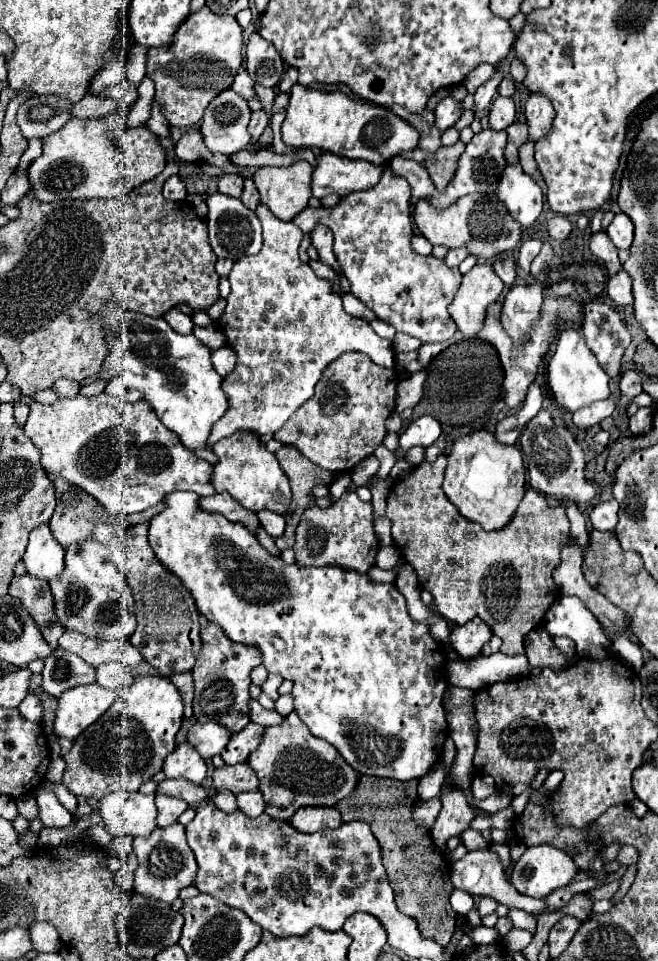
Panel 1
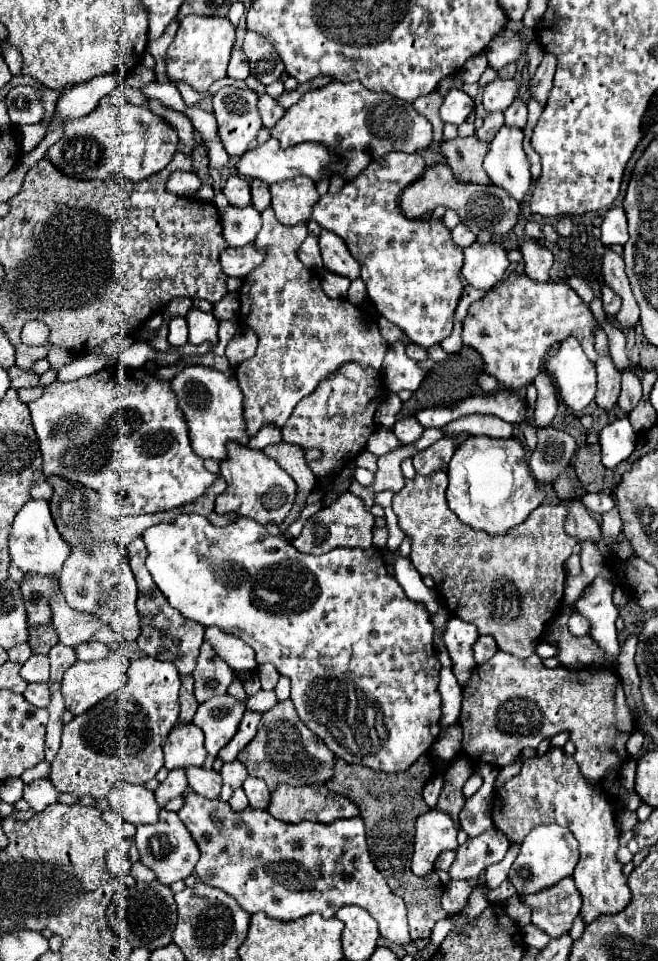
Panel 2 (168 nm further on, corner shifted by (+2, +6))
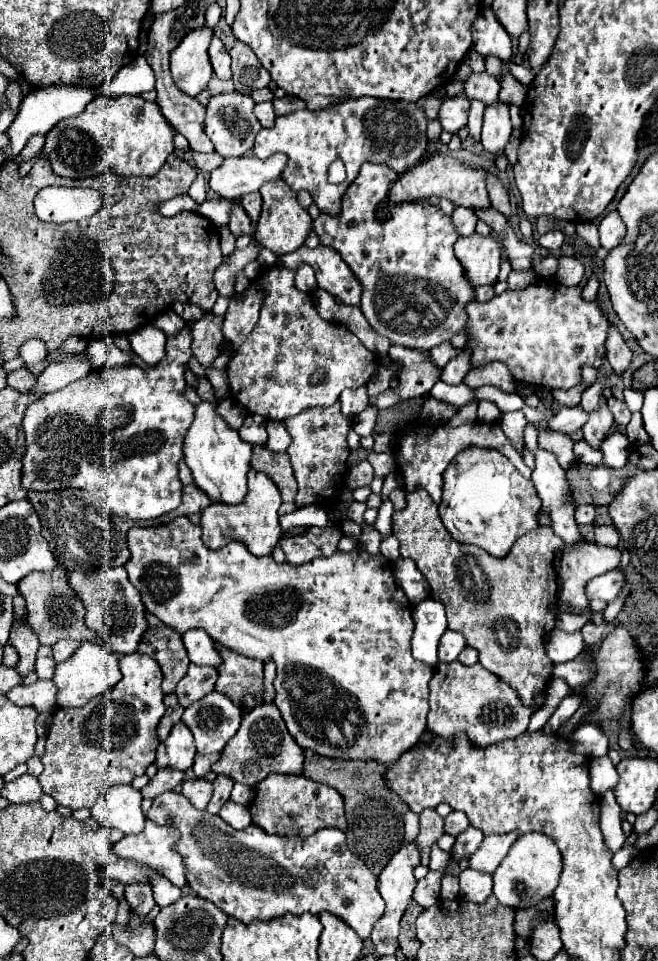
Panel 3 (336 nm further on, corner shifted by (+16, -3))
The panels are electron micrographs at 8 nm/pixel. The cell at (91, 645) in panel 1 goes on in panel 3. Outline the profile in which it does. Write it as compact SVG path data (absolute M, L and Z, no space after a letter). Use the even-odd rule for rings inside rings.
M56 568L52 574L28 574L28 578L24 578L24 582L18 582L18 590L26 600L26 622L36 630L40 644L44 646L54 646L58 640L62 638L74 638L74 640L88 640L98 644L100 636L90 630L84 624L84 608L80 606L80 600L72 594L72 590L68 590L68 582L64 578L66 570Z

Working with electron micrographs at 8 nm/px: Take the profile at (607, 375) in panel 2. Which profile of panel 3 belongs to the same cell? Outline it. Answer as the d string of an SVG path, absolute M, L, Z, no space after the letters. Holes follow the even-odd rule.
M600 396L598 408L592 410L592 412L588 412L588 422L582 426L582 436L584 436L584 440L586 440L592 448L598 448L600 442L608 436L612 424L614 424L612 412L610 412L608 406L606 406L606 398Z

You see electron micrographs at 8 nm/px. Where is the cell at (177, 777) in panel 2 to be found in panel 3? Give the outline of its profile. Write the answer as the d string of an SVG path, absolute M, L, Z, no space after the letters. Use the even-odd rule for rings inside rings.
M158 770L156 776L140 790L144 798L154 800L156 796L176 790L184 780L184 772L176 772L176 770Z

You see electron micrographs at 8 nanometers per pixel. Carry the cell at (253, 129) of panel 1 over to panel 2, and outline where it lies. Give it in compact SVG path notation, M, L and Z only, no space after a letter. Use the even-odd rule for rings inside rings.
M260 95L260 101L258 101L258 111L260 111L260 117L262 117L262 123L264 127L272 129L282 117L284 117L284 107L270 95Z

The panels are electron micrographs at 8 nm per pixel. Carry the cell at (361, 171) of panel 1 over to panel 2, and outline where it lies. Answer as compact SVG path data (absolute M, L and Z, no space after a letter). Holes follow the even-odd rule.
M268 139L262 145L256 145L254 149L246 151L240 161L236 163L236 171L242 177L250 177L250 179L260 179L264 183L276 183L276 181L286 181L286 179L294 179L298 175L306 175L314 181L320 181L326 177L326 171L330 167L330 163L334 163L336 157L318 143L300 143L288 149L278 147L276 139Z

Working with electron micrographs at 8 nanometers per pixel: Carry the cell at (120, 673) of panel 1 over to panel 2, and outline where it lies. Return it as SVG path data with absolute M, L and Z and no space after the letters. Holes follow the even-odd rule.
M86 641L82 645L76 645L74 651L80 661L98 661L110 653L110 649L98 641Z

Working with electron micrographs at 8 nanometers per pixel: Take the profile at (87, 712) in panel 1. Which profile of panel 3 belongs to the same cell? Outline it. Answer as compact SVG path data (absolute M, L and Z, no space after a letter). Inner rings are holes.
M82 642L82 646L76 650L76 654L72 654L72 658L56 666L56 672L54 672L54 684L58 688L56 706L58 708L80 708L90 698L96 698L104 694L106 690L110 690L112 686L116 686L120 678L122 674L118 668L118 658L112 650L108 650L108 646Z

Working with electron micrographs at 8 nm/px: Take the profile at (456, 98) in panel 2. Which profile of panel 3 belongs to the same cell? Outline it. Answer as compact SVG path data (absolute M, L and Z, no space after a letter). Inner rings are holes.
M464 96L446 98L440 106L440 112L438 112L438 120L442 124L442 130L454 134L460 128L464 128L466 120L468 120L468 106L470 106L470 102Z

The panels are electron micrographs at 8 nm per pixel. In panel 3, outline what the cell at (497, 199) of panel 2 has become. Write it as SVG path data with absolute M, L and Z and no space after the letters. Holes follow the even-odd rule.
M434 154L428 160L416 164L412 170L400 174L400 178L390 188L388 200L390 204L402 204L402 202L422 202L428 200L430 196L438 196L438 198L448 198L454 206L464 206L472 212L488 210L490 200L488 200L484 178L486 178L486 170L482 168L470 168L450 156Z

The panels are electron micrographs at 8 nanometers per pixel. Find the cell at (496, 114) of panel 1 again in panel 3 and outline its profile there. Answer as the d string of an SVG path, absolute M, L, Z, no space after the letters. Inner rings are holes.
M488 72L482 74L470 74L470 78L464 82L464 92L468 96L468 100L480 100L486 106L498 102L498 92L500 92L500 84L494 76L490 76Z

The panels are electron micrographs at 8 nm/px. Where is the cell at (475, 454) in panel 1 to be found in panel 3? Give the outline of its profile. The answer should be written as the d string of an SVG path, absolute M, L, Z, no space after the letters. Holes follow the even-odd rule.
M466 448L454 456L450 466L444 472L444 492L442 502L438 506L440 518L448 530L448 534L460 544L474 544L486 550L492 556L508 554L510 546L528 530L538 526L536 514L540 510L540 500L536 498L536 488L532 480L524 478L504 454L490 450L490 448Z

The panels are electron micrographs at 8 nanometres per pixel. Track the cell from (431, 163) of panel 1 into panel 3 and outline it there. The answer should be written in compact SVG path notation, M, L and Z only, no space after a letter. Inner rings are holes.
M486 174L486 188L488 188L488 194L490 194L492 206L496 210L500 210L504 216L510 216L512 214L512 208L510 208L510 202L508 202L508 192L502 186L502 182L496 176Z

